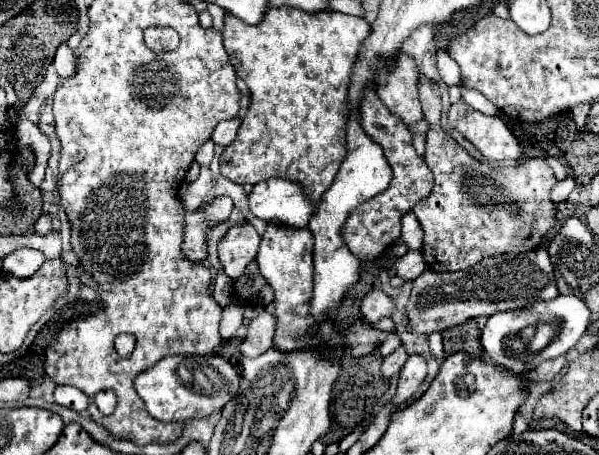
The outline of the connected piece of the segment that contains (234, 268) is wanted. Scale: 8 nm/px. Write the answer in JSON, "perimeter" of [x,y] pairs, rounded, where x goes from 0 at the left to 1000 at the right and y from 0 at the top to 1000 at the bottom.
{"perimeter":[[[416,488],[389,492],[366,527],[366,576],[382,611],[399,611],[409,585],[429,563],[436,519]]]}

